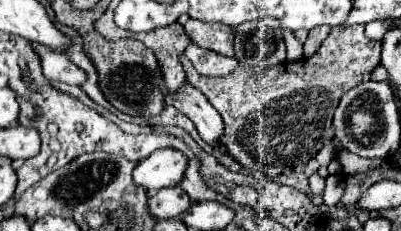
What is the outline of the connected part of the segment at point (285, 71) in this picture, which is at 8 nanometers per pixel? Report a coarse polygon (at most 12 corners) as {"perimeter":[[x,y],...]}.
{"perimeter":[[334,27],[310,59],[188,83],[230,157],[270,179],[308,163],[380,41]]}

